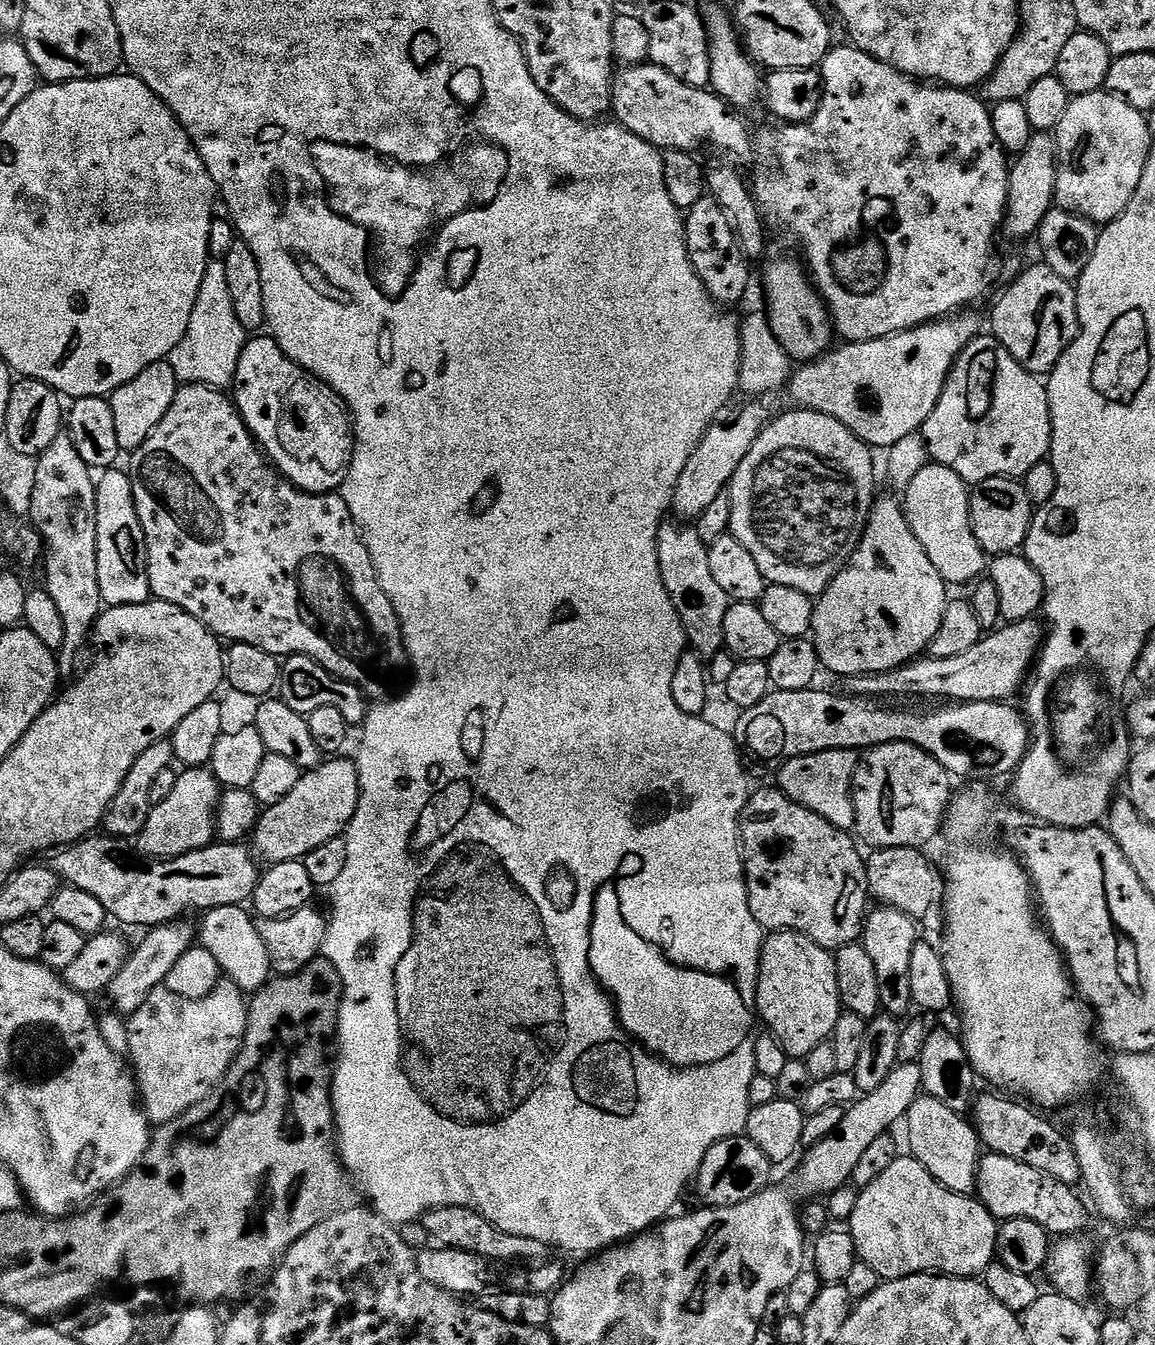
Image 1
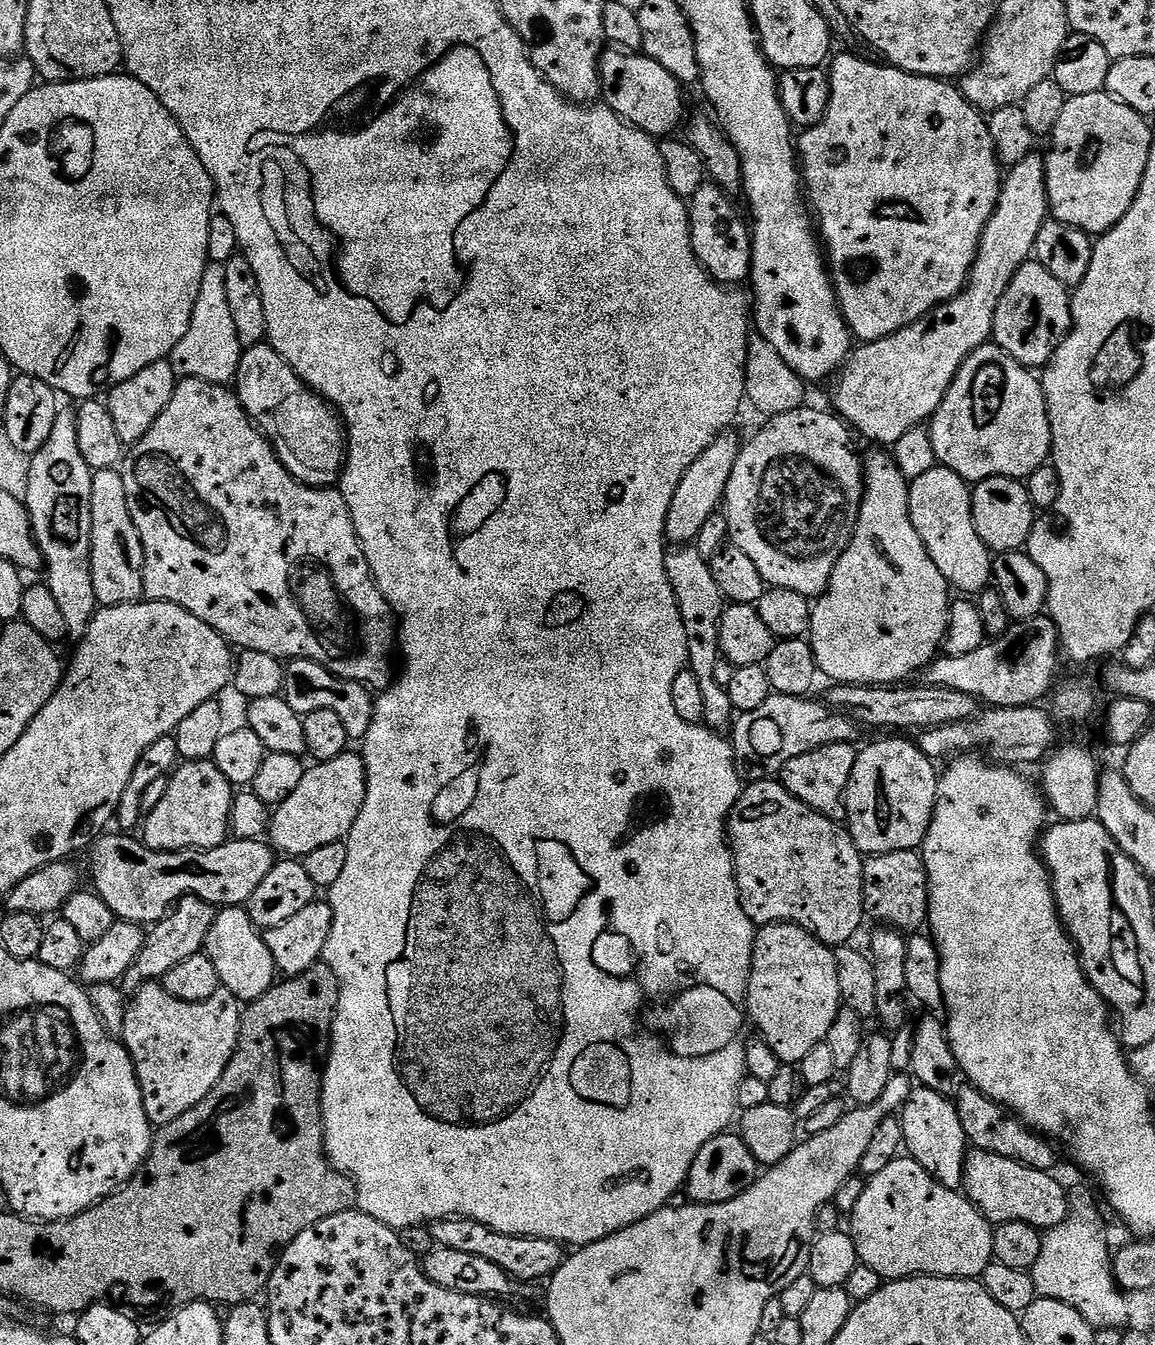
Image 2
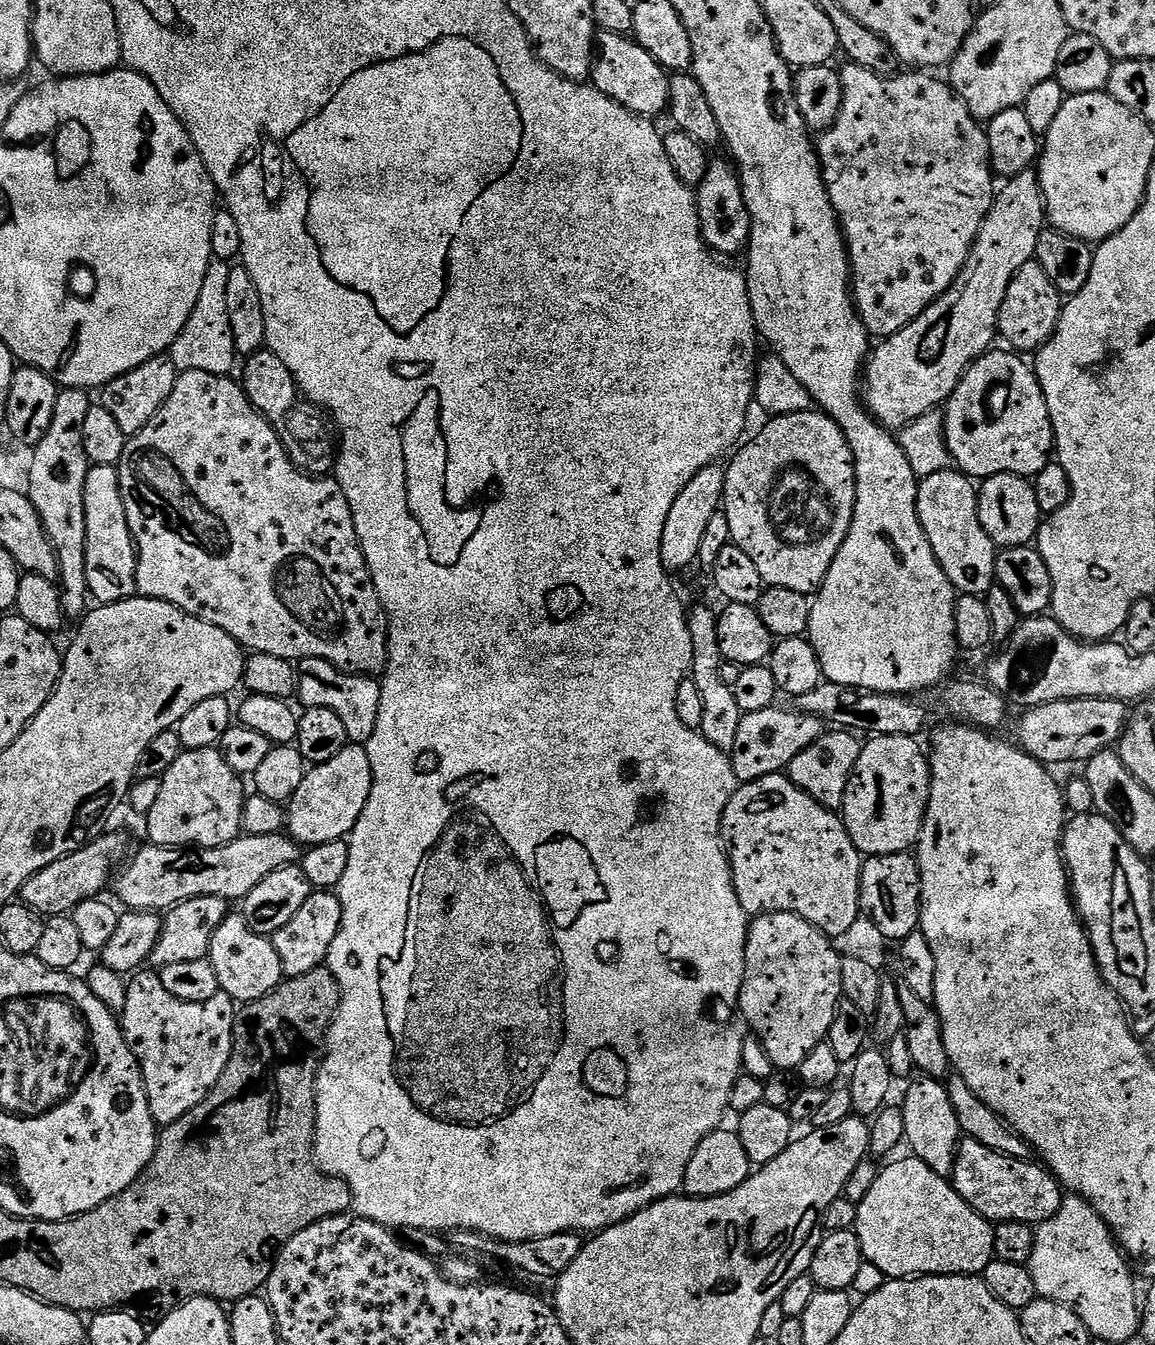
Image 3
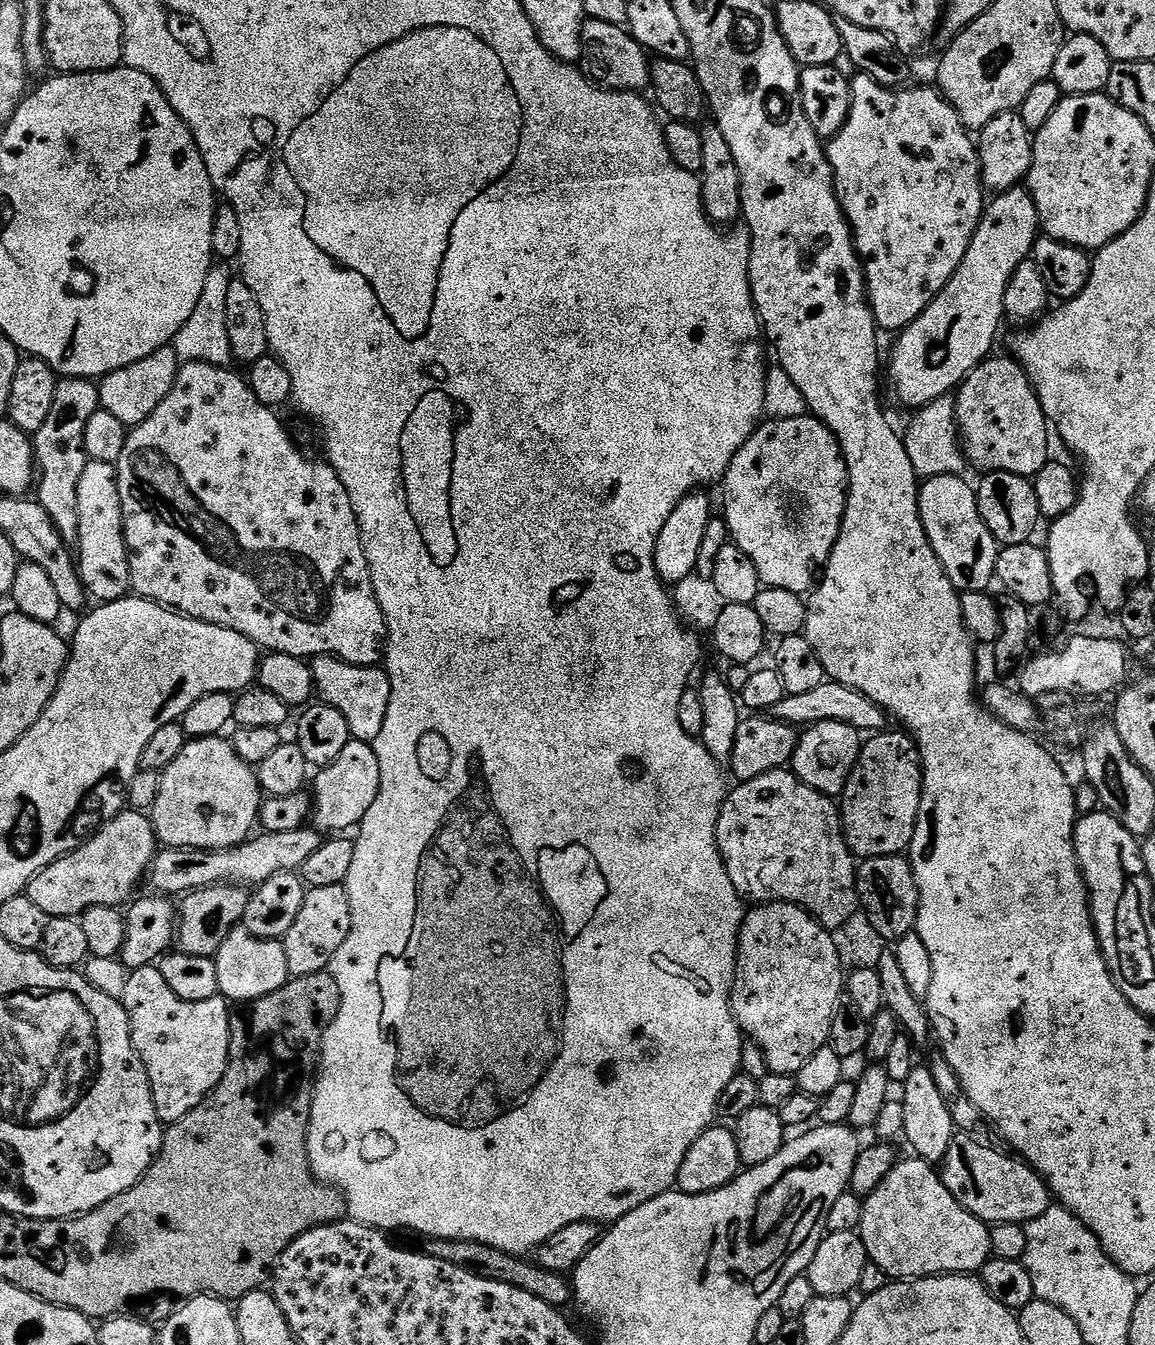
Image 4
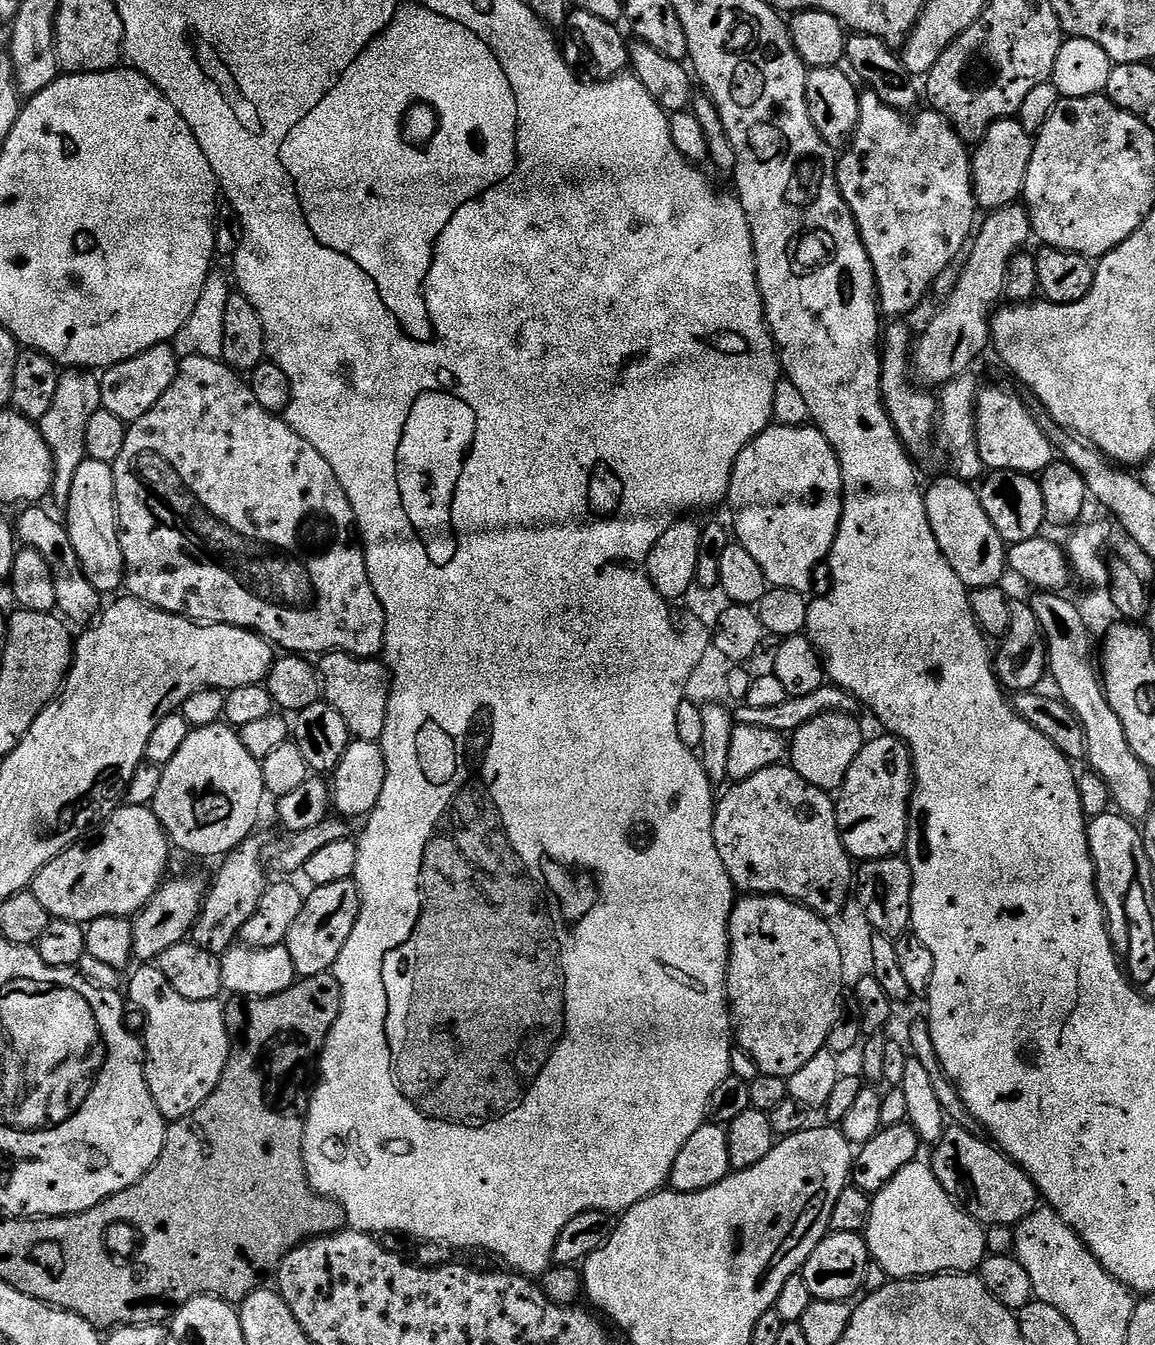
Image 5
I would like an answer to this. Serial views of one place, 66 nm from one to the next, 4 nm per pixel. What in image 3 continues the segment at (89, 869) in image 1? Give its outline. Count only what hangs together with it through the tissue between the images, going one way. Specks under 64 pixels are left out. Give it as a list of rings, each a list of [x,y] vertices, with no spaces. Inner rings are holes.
[[[284,832],[261,836],[241,834],[229,844],[213,848],[159,848],[154,843],[147,847],[136,857],[133,855],[115,877],[115,899],[121,905],[124,903],[125,909],[157,914],[181,904],[183,900],[199,896],[213,896],[229,902],[243,901],[250,890],[262,882],[262,878],[274,874],[274,870],[282,870],[282,866],[297,863],[302,856],[301,845]]]

